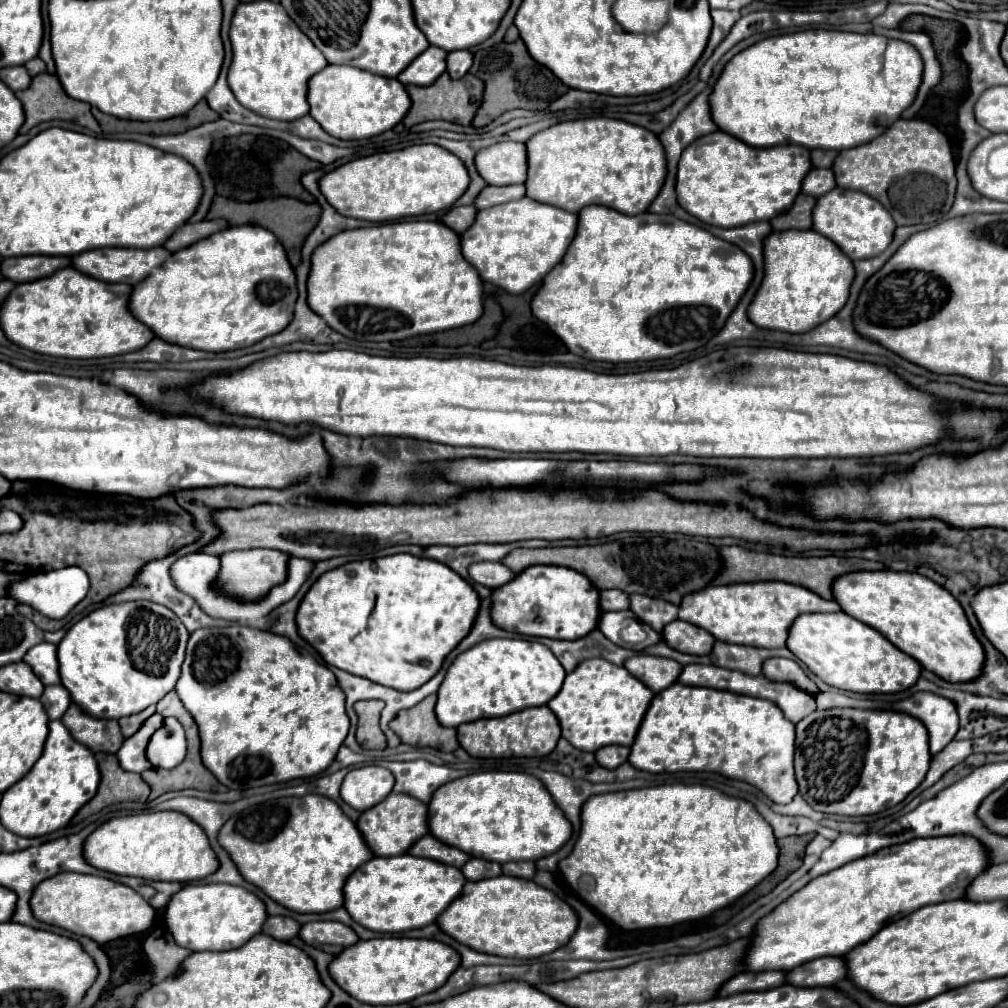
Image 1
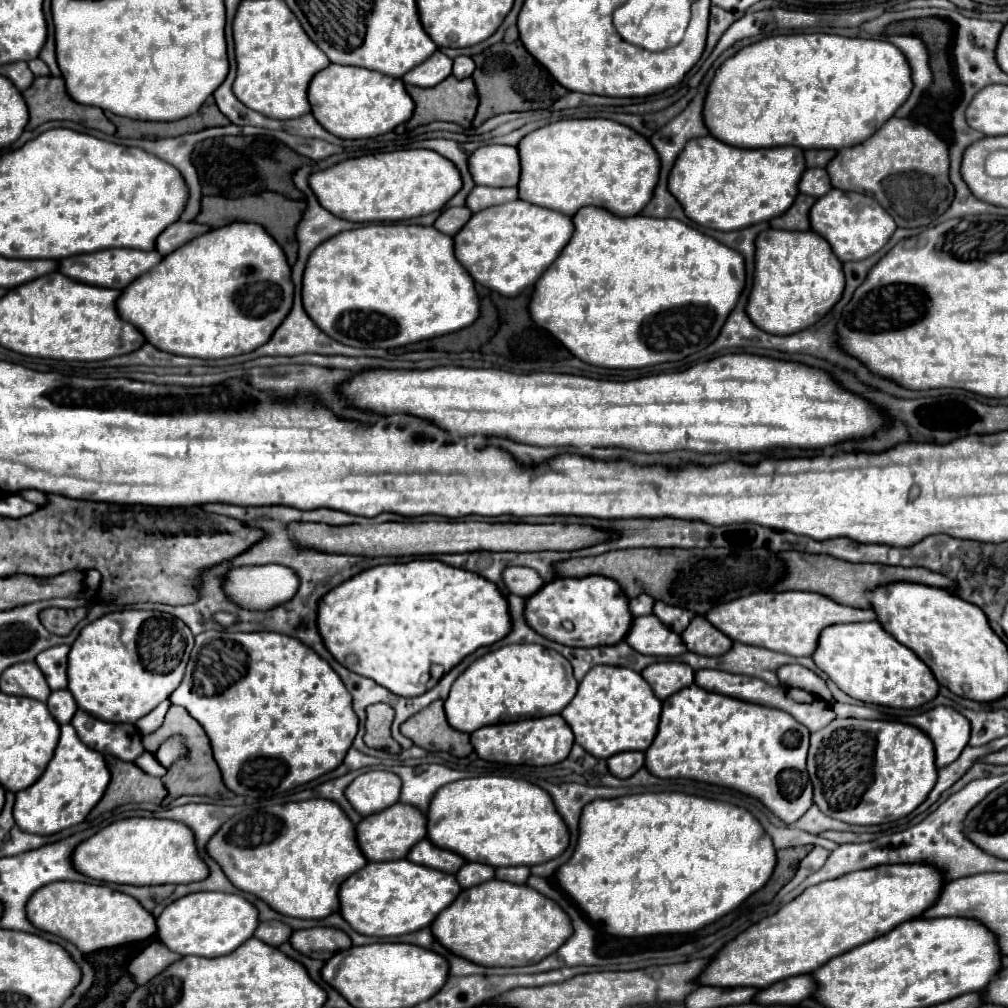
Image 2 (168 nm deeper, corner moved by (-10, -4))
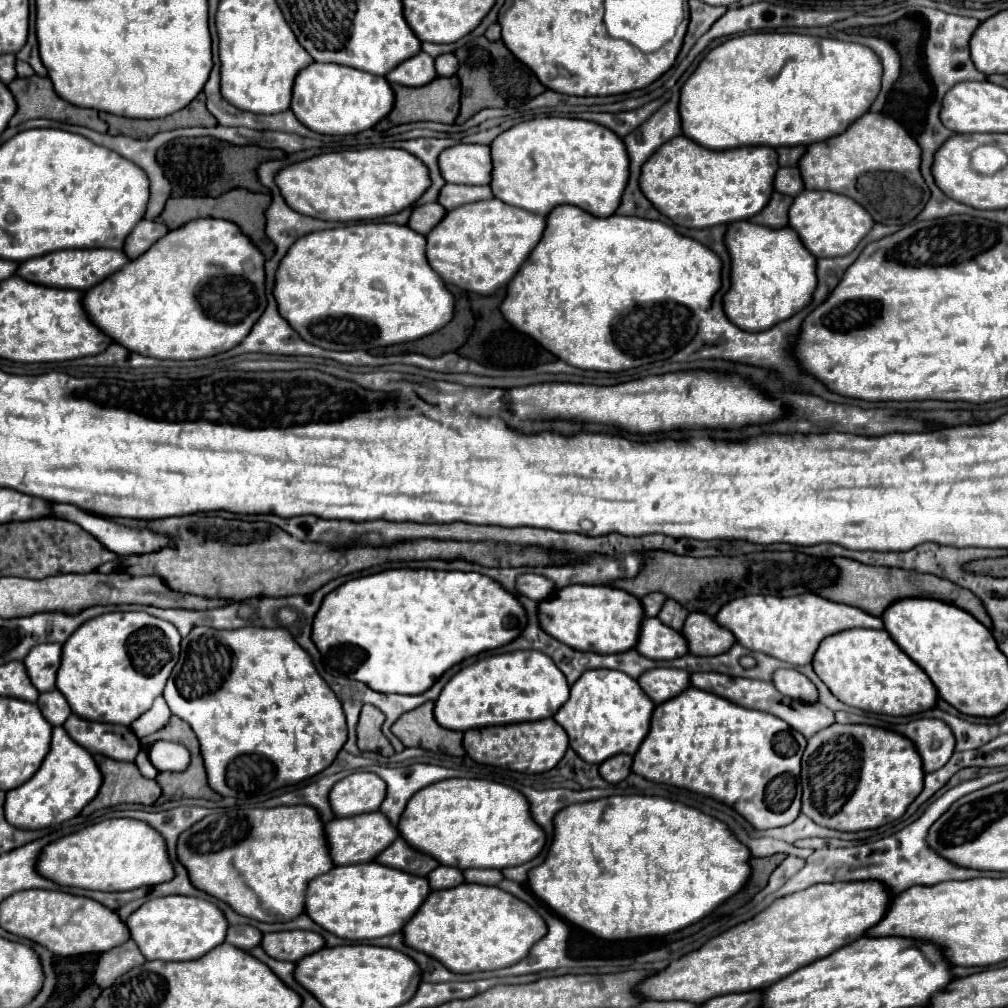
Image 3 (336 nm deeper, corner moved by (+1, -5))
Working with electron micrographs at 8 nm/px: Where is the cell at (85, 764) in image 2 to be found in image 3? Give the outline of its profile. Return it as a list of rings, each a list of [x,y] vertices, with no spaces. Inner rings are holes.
[[[63,726],[53,728],[53,740],[51,750],[45,756],[41,768],[19,788],[13,788],[7,792],[5,802],[5,816],[11,824],[17,828],[37,830],[47,828],[51,824],[65,822],[69,818],[75,818],[83,806],[87,806],[101,788],[101,772],[93,760],[93,756],[75,744]]]

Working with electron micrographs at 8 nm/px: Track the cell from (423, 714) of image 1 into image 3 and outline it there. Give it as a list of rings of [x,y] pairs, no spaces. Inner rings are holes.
[[[427,702],[407,714],[403,714],[393,726],[391,726],[391,732],[405,744],[405,746],[419,746],[419,748],[425,748],[425,750],[433,750],[437,752],[439,748],[443,748],[443,752],[447,754],[453,754],[453,756],[463,756],[465,750],[461,746],[461,738],[463,738],[463,732],[451,732],[443,726],[439,726],[433,718],[433,702]]]

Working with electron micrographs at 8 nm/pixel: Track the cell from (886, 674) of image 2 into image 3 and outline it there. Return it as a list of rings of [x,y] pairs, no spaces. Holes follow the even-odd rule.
[[[843,630],[825,638],[813,658],[813,668],[841,702],[863,712],[913,716],[937,704],[937,688],[929,676],[895,644],[887,630]]]

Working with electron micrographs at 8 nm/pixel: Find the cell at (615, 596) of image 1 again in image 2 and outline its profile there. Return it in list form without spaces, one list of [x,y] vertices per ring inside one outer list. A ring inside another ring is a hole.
[[[642,593],[642,595],[634,597],[634,599],[630,599],[628,605],[630,605],[630,613],[638,613],[638,615],[634,615],[634,617],[650,615],[650,613],[652,613],[652,605],[654,605],[654,599],[652,599],[650,595]]]

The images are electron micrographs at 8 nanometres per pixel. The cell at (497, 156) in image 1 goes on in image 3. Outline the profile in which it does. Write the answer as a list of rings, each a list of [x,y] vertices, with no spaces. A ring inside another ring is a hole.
[[[455,144],[439,154],[443,180],[451,184],[489,184],[491,150],[481,144]]]

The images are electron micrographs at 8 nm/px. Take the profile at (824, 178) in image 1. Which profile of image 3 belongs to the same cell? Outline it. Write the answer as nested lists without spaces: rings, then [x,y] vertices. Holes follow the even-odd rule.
[[[779,168],[773,180],[773,190],[787,194],[787,196],[797,196],[803,190],[803,180],[797,168]]]

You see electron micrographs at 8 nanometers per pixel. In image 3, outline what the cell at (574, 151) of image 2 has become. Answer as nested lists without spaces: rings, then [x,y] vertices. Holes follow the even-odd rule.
[[[535,118],[501,132],[489,148],[493,160],[489,184],[491,192],[509,206],[547,216],[557,204],[573,204],[595,216],[611,216],[621,202],[621,194],[627,184],[627,152],[623,148],[623,140],[601,124],[571,118]]]

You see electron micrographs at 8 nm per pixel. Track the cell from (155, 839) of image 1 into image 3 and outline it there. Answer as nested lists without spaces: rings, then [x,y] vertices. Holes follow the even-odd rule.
[[[133,818],[103,820],[79,832],[57,838],[55,842],[47,844],[47,848],[43,848],[43,852],[39,854],[39,864],[35,864],[35,868],[39,870],[41,876],[47,876],[59,886],[73,886],[73,888],[101,890],[101,892],[123,892],[123,890],[135,890],[141,886],[155,886],[161,882],[169,882],[175,876],[173,866],[169,864],[163,836],[155,832],[149,824]]]

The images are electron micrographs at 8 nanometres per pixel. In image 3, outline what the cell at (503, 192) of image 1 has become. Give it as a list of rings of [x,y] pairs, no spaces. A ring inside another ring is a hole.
[[[445,184],[439,192],[437,202],[445,208],[451,210],[461,204],[469,202],[479,202],[479,200],[489,200],[493,198],[489,186],[459,186],[459,184]]]

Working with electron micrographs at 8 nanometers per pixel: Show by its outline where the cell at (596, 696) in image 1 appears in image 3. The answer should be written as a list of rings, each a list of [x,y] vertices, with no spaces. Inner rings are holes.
[[[587,670],[571,686],[569,700],[553,716],[569,736],[569,746],[589,764],[601,764],[615,754],[633,756],[649,732],[655,704],[637,680],[619,670]]]

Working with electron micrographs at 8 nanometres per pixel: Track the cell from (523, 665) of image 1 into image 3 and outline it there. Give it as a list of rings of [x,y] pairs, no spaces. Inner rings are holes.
[[[519,650],[491,656],[461,670],[441,690],[435,702],[434,717],[443,728],[465,732],[471,728],[553,718],[567,698],[569,684],[553,660],[543,652]]]

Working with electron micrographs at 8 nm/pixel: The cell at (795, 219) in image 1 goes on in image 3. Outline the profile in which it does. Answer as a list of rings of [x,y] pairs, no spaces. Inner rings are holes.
[[[773,192],[771,198],[769,198],[769,202],[767,202],[767,206],[757,216],[751,216],[749,220],[755,222],[755,224],[771,226],[771,228],[783,228],[789,222],[787,212],[789,212],[791,202],[793,202],[793,198],[783,196],[779,192]]]

